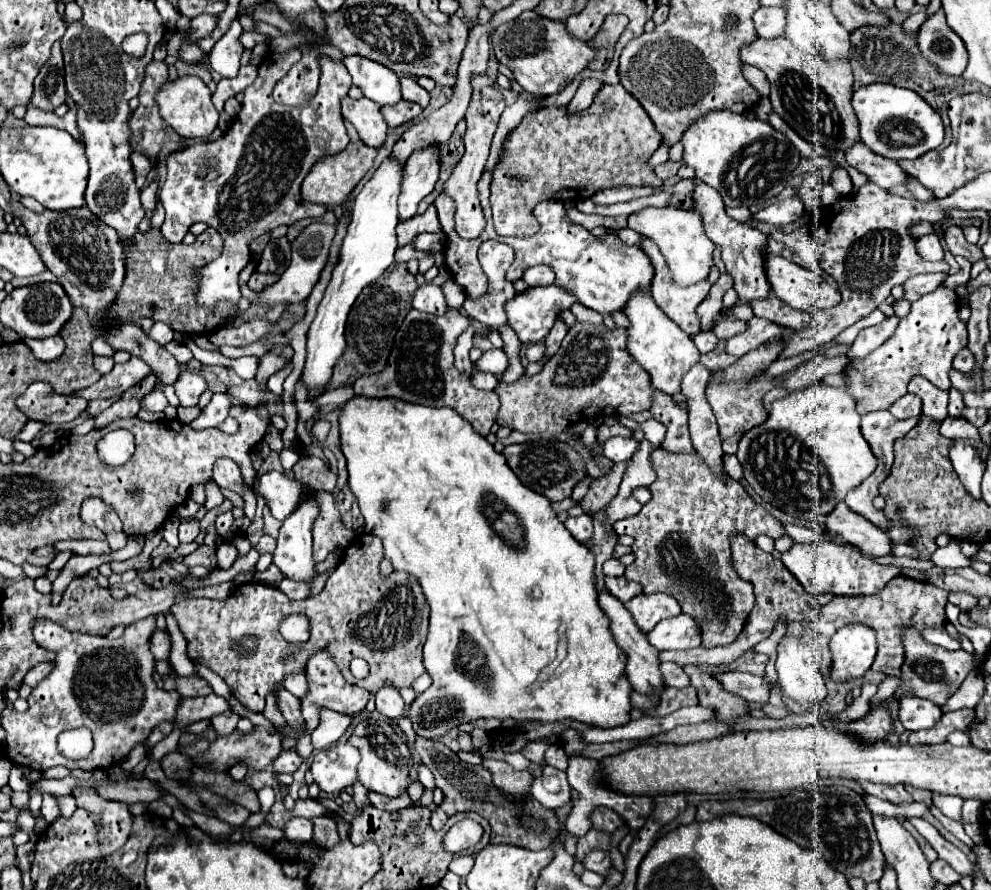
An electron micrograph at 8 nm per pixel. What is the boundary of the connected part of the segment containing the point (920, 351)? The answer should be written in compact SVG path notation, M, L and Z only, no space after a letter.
M938 286L934 292L912 302L908 316L900 318L900 324L896 332L890 336L890 340L886 340L872 354L868 354L866 358L850 358L848 354L844 354L848 364L842 368L840 376L846 382L846 392L856 400L858 412L864 416L876 410L888 410L900 396L904 396L906 384L912 376L922 376L930 380L934 386L938 386L940 390L950 390L948 372L952 368L952 358L964 346L966 346L966 322L962 322L958 316L958 294L954 290Z

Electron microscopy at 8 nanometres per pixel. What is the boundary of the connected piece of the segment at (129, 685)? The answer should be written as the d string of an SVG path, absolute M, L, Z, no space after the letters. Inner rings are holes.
M156 616L142 618L130 626L126 626L124 634L116 640L104 638L104 636L88 636L80 632L68 632L64 626L58 622L52 622L48 618L36 618L32 624L32 636L38 646L56 652L56 666L46 676L30 694L28 698L28 712L20 714L16 710L6 708L2 712L2 726L6 730L6 748L4 754L10 758L10 762L32 768L38 772L46 772L48 768L54 766L66 766L66 768L82 768L82 770L108 770L110 766L120 764L134 746L144 744L148 734L164 724L164 722L174 722L176 710L180 706L182 696L176 690L164 690L158 688L154 682L152 674L156 672L154 656L150 652L150 638L156 630ZM86 726L92 730L94 736L94 750L86 760L64 760L56 748L56 738L62 730L68 728L80 728Z

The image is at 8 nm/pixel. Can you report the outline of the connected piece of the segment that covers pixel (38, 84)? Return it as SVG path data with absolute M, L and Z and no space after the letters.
M56 42L52 46L52 56L40 68L34 80L34 96L30 104L48 112L64 104L64 100L66 100L66 84L64 84L62 52L60 52L60 42Z

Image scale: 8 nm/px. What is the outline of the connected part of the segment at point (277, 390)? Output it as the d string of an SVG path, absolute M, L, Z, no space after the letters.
M289 363L284 369L270 376L267 382L269 390L271 390L273 393L277 395L282 395L283 382L285 381L286 377L291 373L291 371L292 364Z

